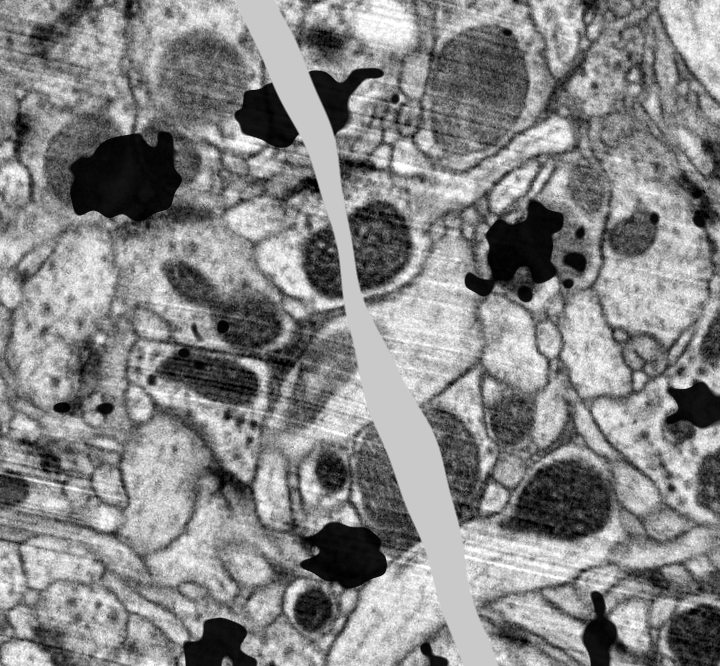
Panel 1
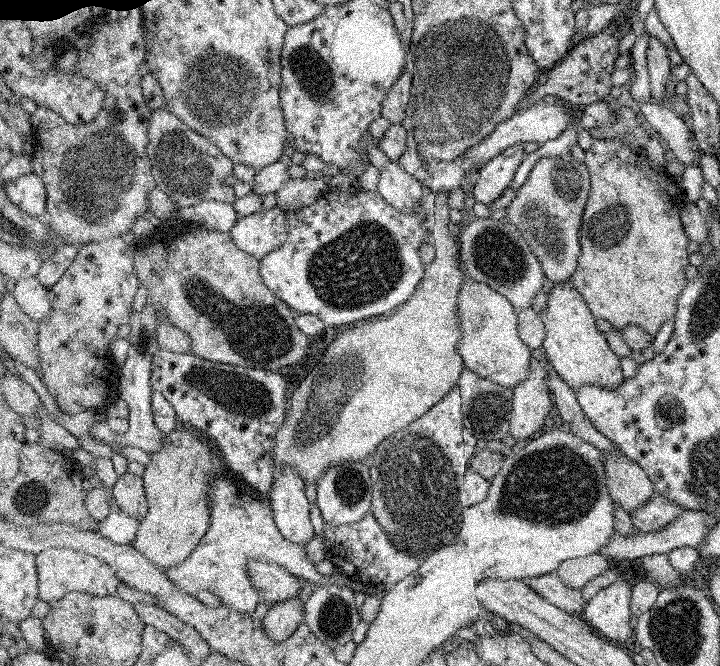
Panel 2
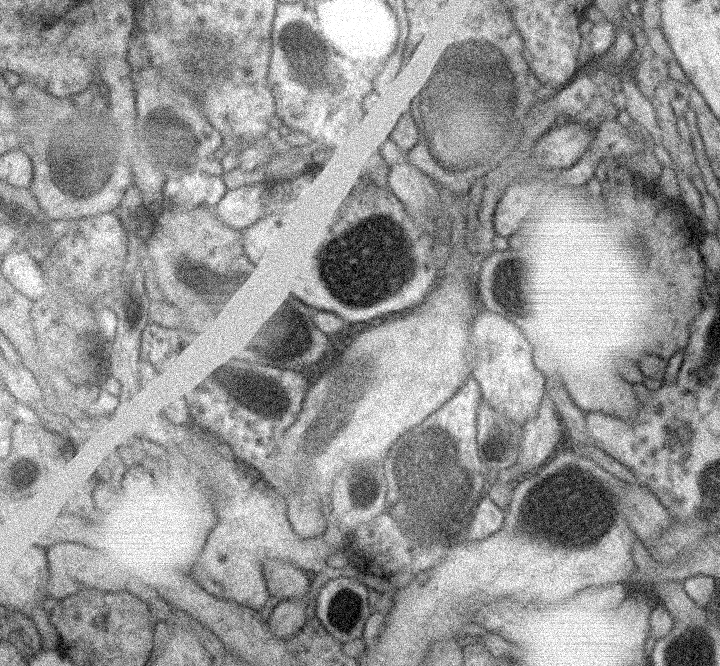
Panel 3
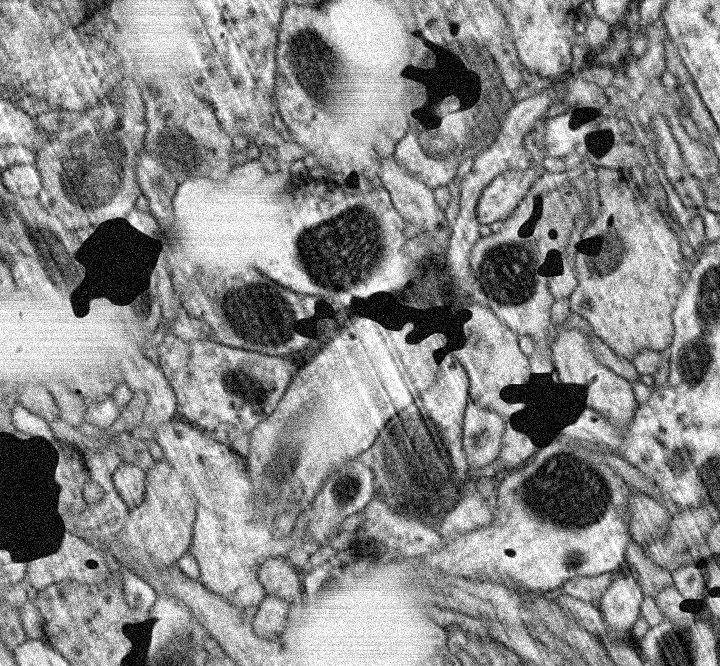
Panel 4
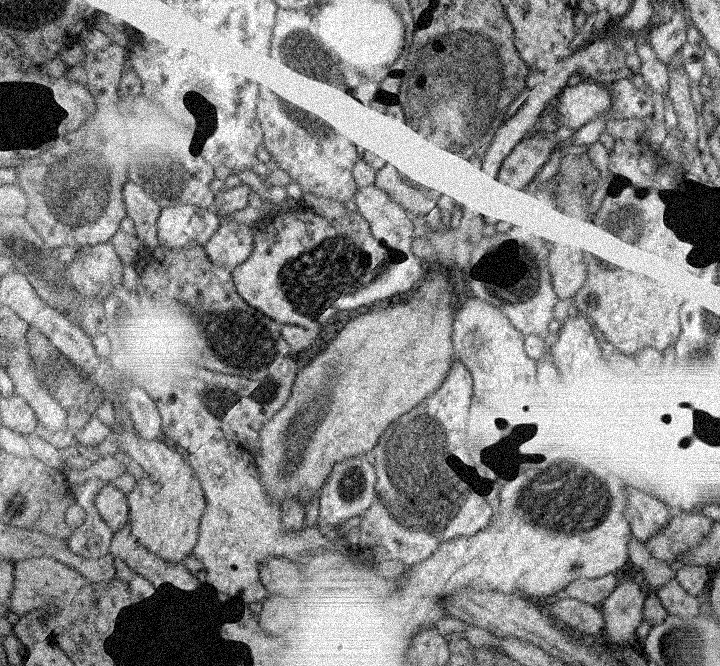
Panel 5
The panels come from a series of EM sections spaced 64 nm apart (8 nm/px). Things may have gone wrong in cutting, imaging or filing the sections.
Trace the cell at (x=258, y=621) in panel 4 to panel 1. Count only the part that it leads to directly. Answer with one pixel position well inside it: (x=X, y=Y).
(x=267, y=605)

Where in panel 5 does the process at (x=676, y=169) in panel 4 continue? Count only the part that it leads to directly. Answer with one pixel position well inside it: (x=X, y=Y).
(x=679, y=91)

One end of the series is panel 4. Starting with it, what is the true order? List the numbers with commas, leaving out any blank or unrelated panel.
4, 5, 3, 2, 1

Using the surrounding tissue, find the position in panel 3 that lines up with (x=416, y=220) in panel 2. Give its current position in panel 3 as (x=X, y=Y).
(x=429, y=216)

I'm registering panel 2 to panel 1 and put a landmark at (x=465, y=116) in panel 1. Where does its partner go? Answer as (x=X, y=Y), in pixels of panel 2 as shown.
(x=445, y=106)

